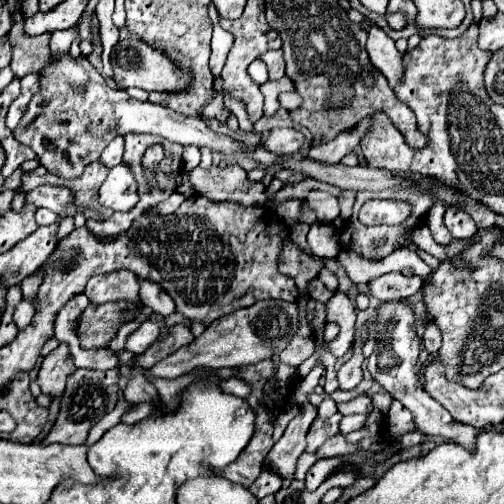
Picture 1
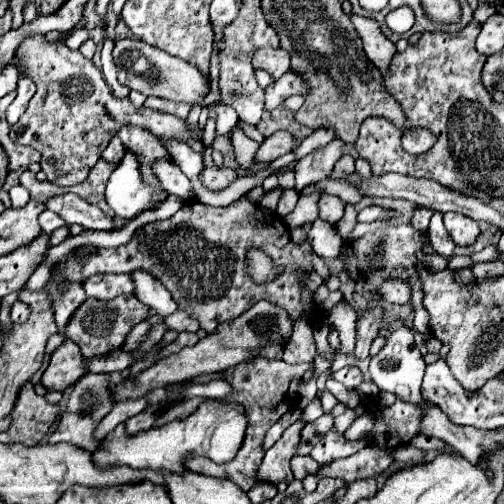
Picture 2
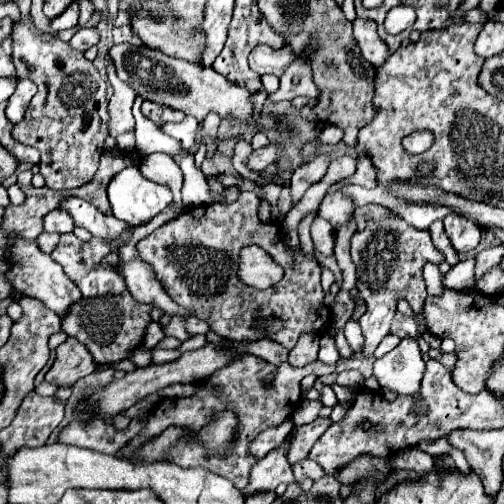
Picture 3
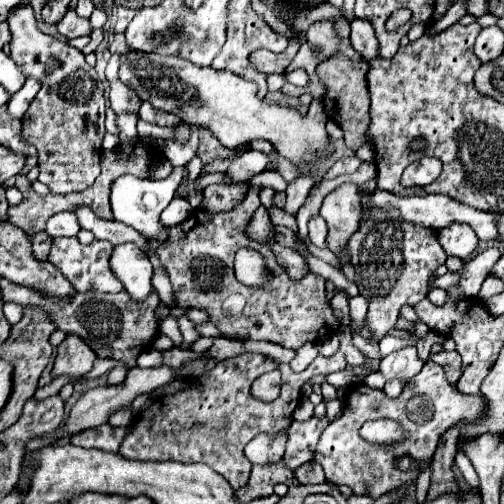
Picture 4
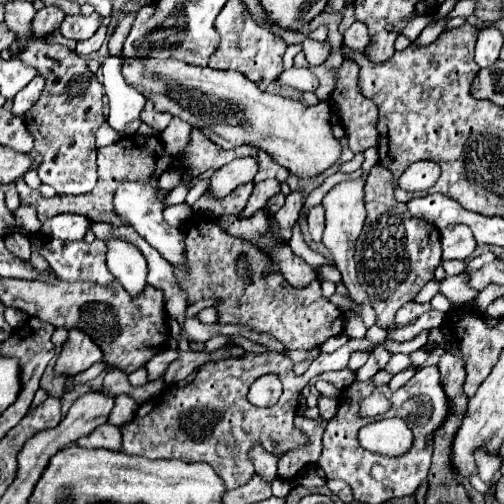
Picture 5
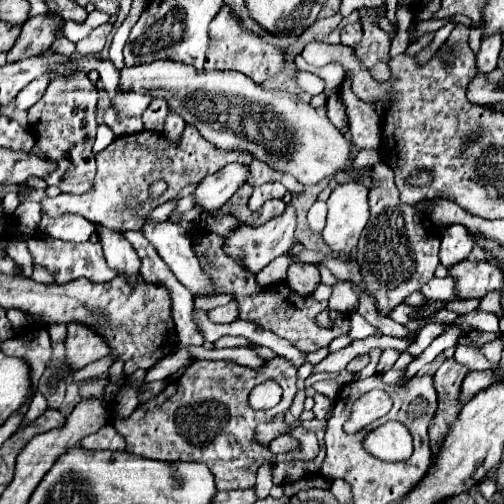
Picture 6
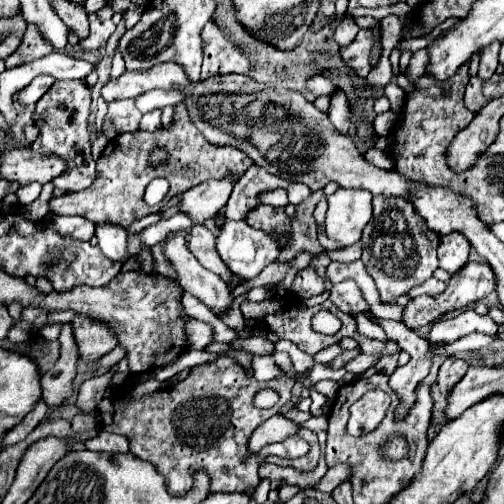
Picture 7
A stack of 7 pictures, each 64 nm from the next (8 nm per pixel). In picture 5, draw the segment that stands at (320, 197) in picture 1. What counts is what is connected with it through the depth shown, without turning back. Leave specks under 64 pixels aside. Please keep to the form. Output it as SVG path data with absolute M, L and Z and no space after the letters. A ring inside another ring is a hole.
M371 147L363 152L364 162L362 164L362 178L358 180L350 180L340 182L338 186L334 186L322 200L324 206L324 214L326 214L326 230L324 230L324 246L332 252L332 260L338 266L338 270L342 272L344 284L350 292L350 298L356 300L358 304L362 304L362 320L364 324L370 328L374 326L374 312L372 306L368 304L368 296L364 292L364 288L360 288L358 280L356 280L356 266L354 266L354 242L356 236L360 234L362 226L364 226L364 218L366 218L366 208L364 208L364 180L368 177L370 170L379 162L378 152L376 147Z

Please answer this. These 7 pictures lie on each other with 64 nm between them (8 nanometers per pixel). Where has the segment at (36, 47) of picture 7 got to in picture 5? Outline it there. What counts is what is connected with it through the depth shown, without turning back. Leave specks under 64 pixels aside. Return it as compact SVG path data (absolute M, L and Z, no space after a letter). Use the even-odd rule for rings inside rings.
M44 6L44 8L38 10L38 14L34 16L32 30L34 30L38 36L46 36L48 32L60 28L64 16L66 16L66 14L62 12L62 8L58 8L58 6Z

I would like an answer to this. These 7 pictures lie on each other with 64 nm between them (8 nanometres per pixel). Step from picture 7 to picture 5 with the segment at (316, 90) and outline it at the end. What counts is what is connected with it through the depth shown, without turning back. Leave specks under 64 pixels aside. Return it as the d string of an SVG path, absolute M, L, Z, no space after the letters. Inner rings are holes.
M290 68L290 70L284 70L276 78L276 82L280 86L284 86L284 84L286 86L292 86L292 88L296 88L300 92L314 92L316 86L318 86L318 78L310 70L306 70L306 68Z

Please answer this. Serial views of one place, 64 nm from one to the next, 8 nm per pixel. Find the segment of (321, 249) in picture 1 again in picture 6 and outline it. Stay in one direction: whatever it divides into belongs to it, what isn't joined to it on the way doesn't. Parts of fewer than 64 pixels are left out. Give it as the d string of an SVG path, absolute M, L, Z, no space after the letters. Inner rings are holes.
M314 202L314 206L310 208L308 212L308 224L310 224L310 230L320 234L324 230L324 224L326 224L327 205L326 202Z

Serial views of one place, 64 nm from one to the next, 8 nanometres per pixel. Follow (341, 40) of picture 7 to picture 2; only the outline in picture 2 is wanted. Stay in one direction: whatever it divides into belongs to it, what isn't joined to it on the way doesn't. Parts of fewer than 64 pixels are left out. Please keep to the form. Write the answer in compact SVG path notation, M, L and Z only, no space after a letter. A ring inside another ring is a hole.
M354 12L350 14L350 20L356 26L358 34L362 36L366 56L386 76L390 72L390 62L396 56L396 46L382 34L382 30L378 28L376 20L366 18L366 16L358 16Z

